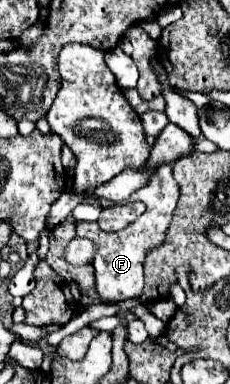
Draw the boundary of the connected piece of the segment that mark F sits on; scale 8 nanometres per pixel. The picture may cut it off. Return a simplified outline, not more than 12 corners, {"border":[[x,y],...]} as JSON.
{"border":[[160,164],[132,194],[148,212],[120,232],[76,222],[96,244],[96,290],[106,300],[142,294],[142,264],[162,246],[178,186]]}

